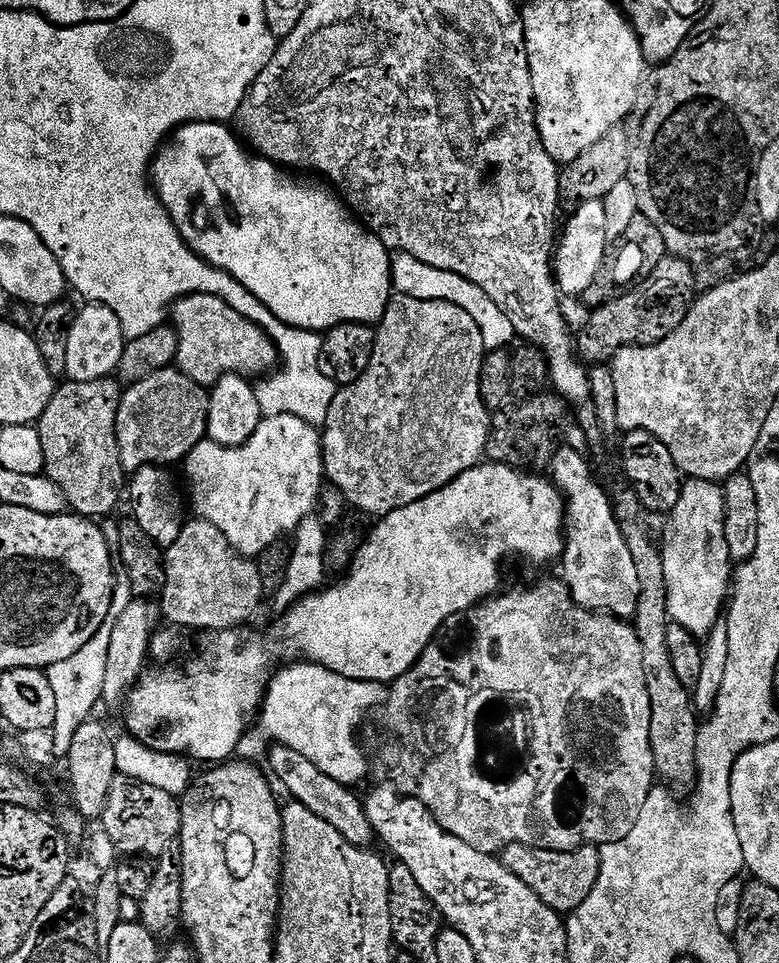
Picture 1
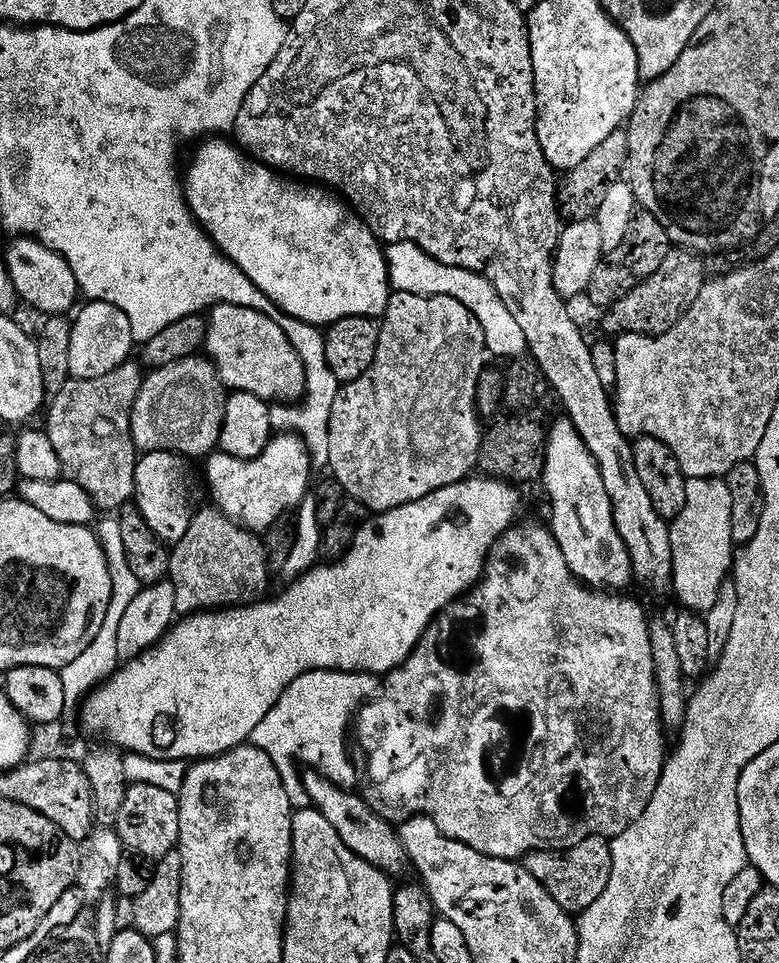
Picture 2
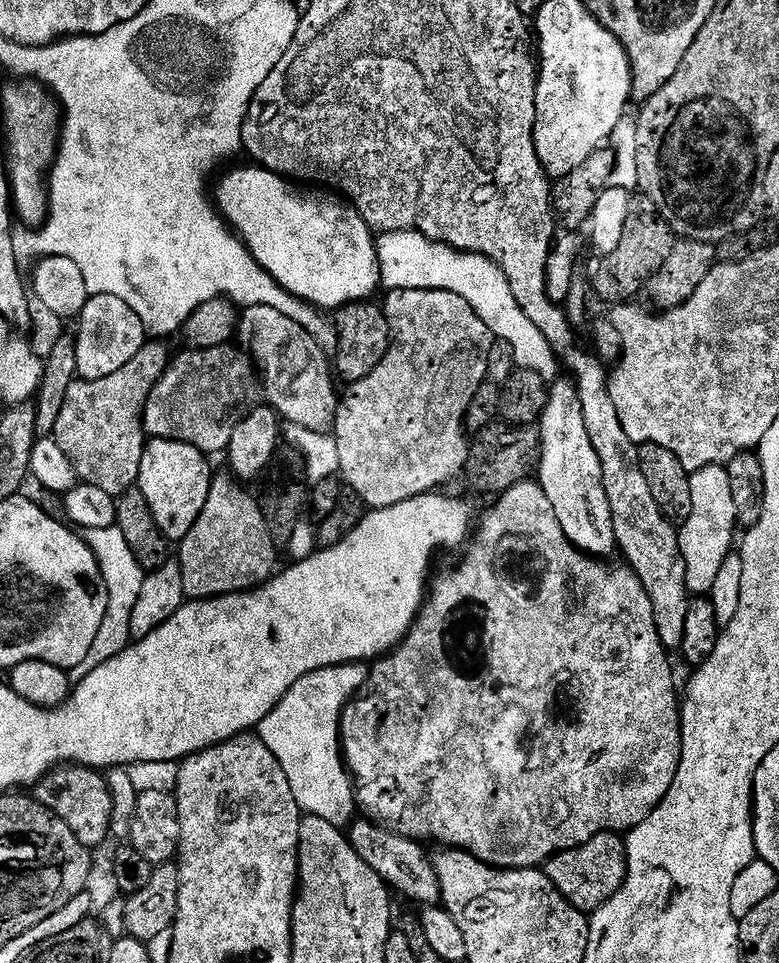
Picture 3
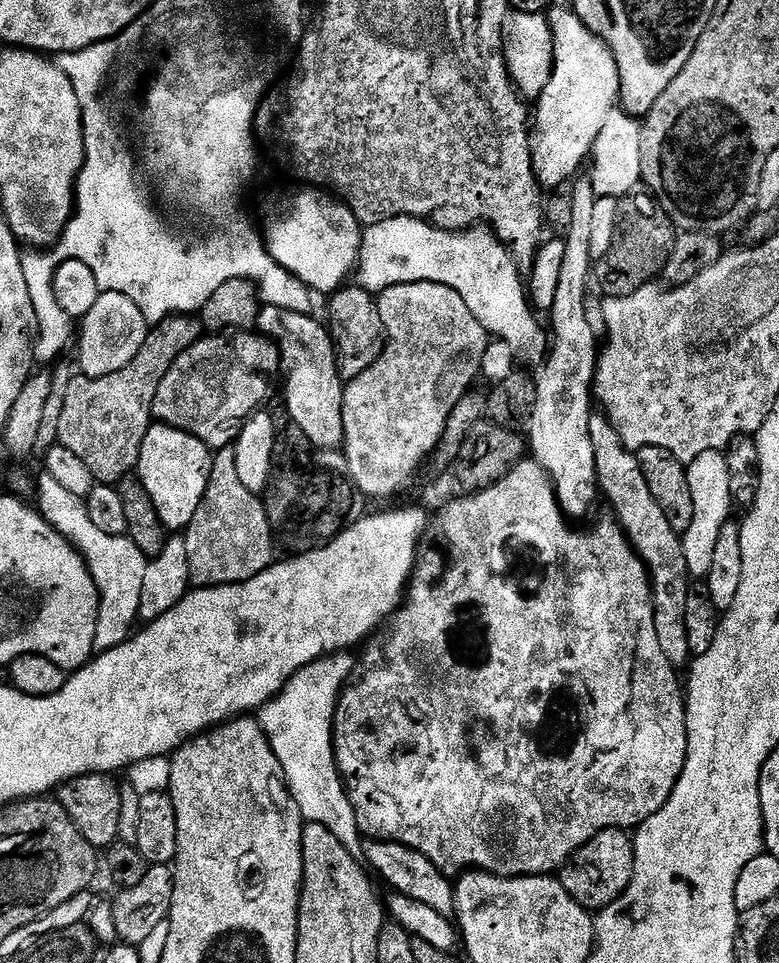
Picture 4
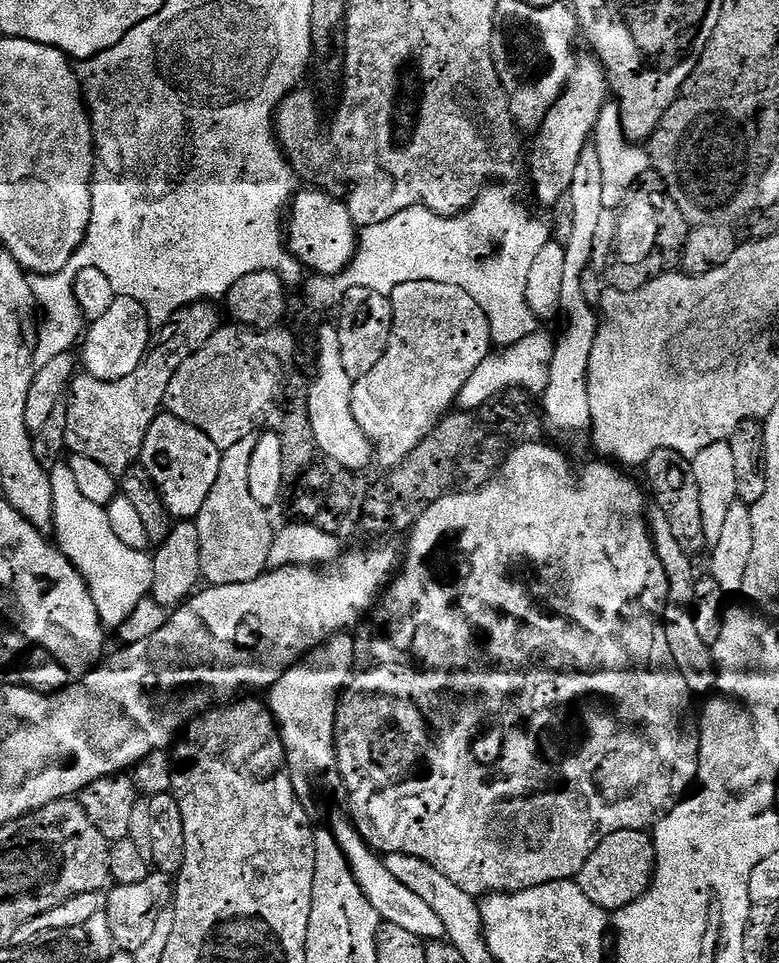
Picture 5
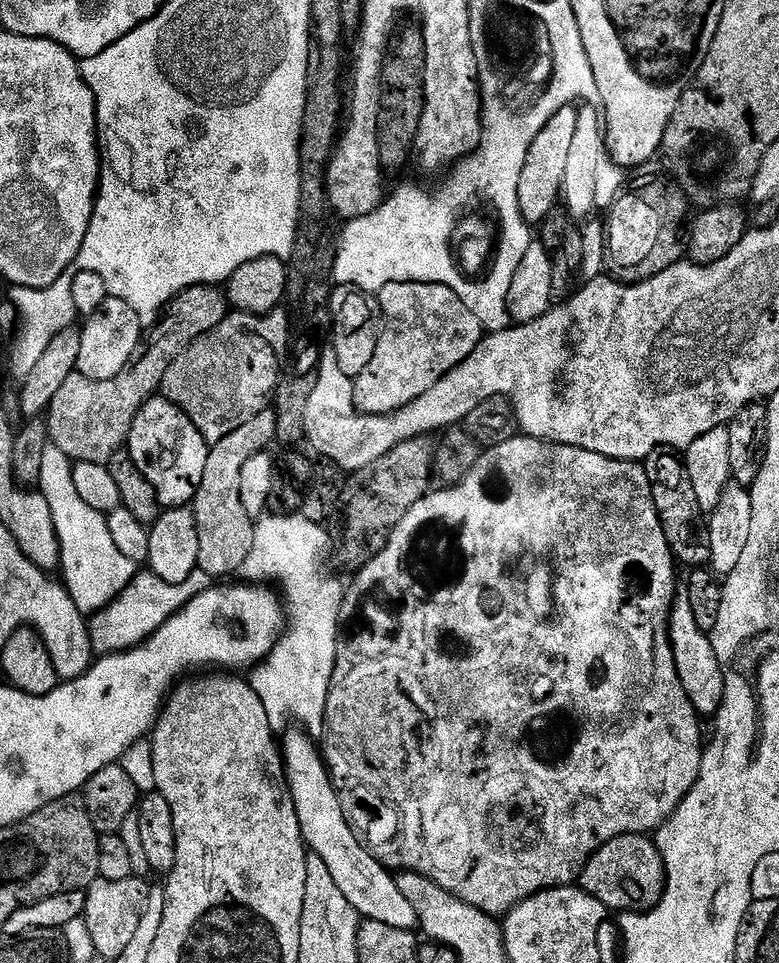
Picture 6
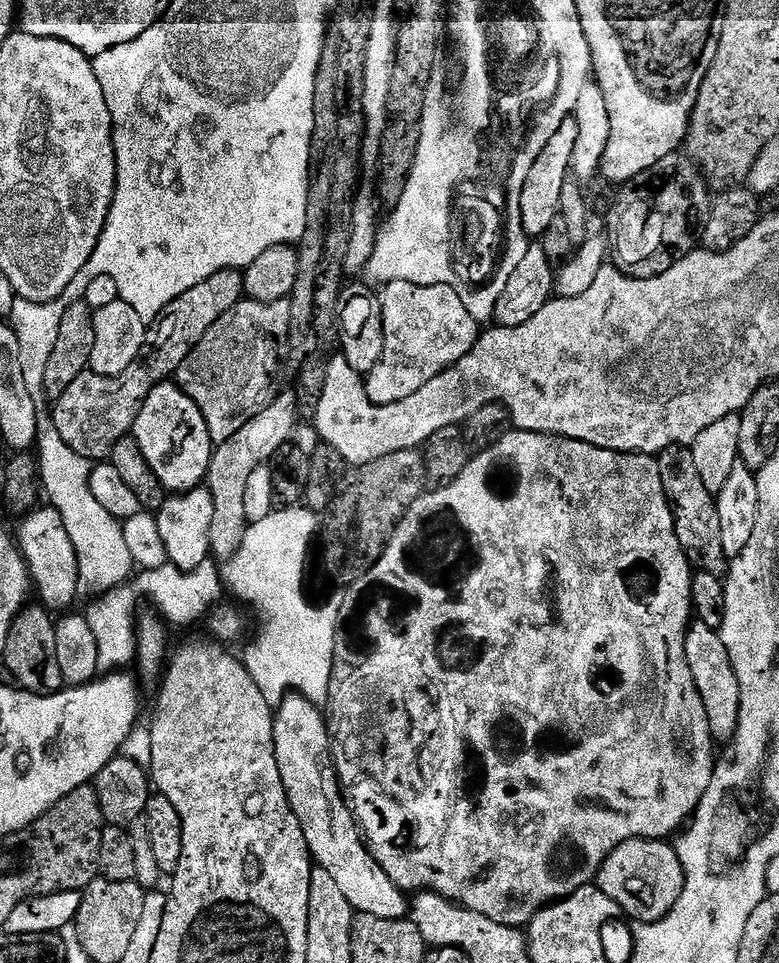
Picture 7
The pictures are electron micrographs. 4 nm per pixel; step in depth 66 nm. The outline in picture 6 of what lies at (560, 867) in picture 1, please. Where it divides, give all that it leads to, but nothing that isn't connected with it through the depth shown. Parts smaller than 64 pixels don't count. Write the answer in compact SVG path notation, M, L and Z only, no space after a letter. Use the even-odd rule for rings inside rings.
M626 834L614 838L596 852L578 881L579 887L604 903L605 909L625 912L646 912L656 907L664 897L666 873L664 859L656 848L655 839L644 834Z

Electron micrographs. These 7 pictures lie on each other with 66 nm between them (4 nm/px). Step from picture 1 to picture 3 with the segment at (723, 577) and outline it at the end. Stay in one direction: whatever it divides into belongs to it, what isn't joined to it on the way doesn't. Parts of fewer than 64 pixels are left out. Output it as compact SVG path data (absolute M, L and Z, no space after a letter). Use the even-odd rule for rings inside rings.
M723 464L706 466L691 473L690 482L690 518L679 525L678 535L682 558L686 562L686 586L696 598L709 595L714 586L714 578L722 562L733 551L732 539L738 536L734 498L730 494L730 474Z

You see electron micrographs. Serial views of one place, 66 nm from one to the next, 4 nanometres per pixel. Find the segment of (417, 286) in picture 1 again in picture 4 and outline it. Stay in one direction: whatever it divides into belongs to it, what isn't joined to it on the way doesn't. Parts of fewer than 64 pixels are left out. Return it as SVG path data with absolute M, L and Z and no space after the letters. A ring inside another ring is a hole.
M399 216L394 220L387 220L381 224L373 224L365 227L361 237L360 247L360 262L357 265L356 280L359 287L364 288L367 292L379 294L389 289L390 286L402 286L403 284L413 284L414 282L434 282L442 286L450 286L450 290L458 290L458 294L462 294L462 302L466 302L466 306L470 306L470 314L474 314L474 318L478 318L478 322L482 322L482 326L487 330L489 337L500 340L505 340L508 343L508 348L512 352L517 352L522 359L528 364L536 364L535 366L543 365L549 351L550 351L550 336L547 331L540 329L540 324L536 321L537 313L534 311L533 305L530 303L529 293L526 291L526 280L520 277L522 272L521 265L517 264L512 257L511 252L501 241L497 240L496 233L484 226L477 226L471 230L463 232L444 232L440 228L436 228L426 220L415 220L413 216Z

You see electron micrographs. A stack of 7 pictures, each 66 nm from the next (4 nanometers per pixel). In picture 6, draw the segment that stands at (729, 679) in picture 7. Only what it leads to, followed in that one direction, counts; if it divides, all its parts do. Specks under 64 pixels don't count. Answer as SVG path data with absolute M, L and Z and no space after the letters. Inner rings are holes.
M686 598L677 599L672 605L672 615L668 621L668 637L672 643L678 676L682 678L682 686L690 702L701 717L715 717L720 710L720 703L724 700L726 668L714 650L711 635L703 632L698 622L694 622L694 610L690 610L690 602Z

